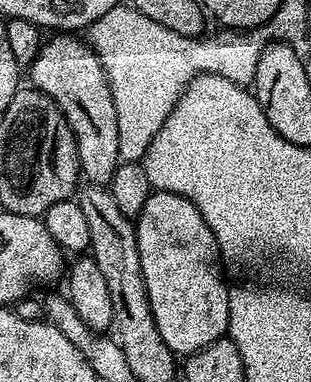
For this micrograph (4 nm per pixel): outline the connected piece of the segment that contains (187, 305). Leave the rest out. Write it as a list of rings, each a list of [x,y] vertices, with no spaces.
[[[153,190],[143,210],[135,217],[135,227],[139,266],[143,266],[143,282],[147,286],[147,298],[155,326],[159,326],[159,338],[163,338],[170,350],[181,358],[222,339],[229,330],[229,284],[215,234],[211,226],[203,222],[203,214],[199,214],[199,210],[179,194]]]

